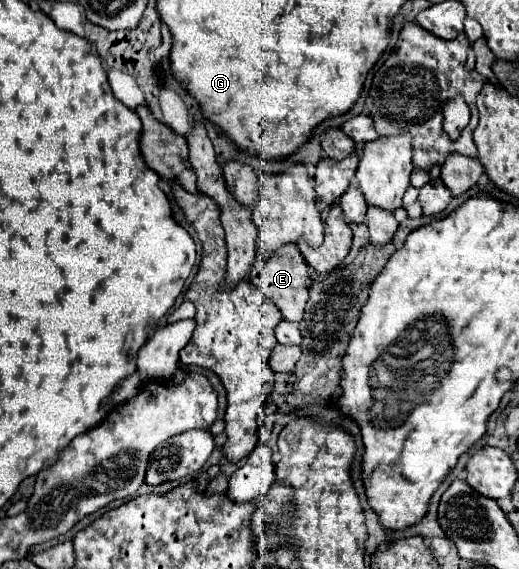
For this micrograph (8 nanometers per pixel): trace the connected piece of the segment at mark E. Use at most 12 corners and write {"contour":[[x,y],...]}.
{"contour":[[286,245],[252,267],[250,281],[300,321],[310,267]]}

